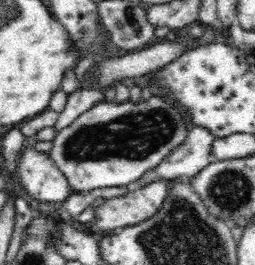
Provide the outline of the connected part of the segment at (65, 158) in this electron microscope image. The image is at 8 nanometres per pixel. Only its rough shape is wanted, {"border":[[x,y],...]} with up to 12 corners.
{"border":[[110,97],[45,154],[73,193],[128,186],[181,144],[172,100]]}

